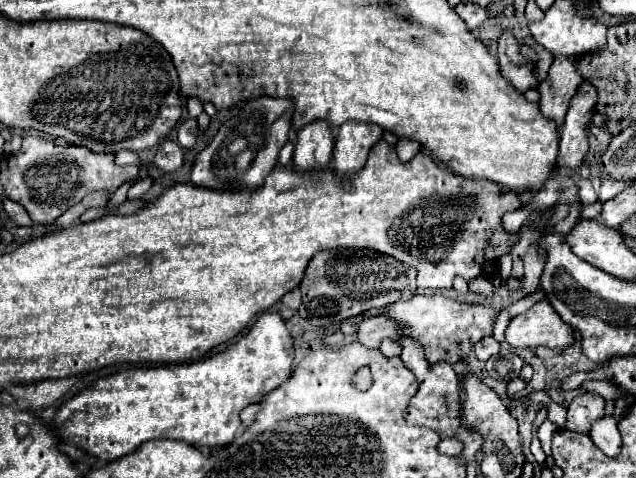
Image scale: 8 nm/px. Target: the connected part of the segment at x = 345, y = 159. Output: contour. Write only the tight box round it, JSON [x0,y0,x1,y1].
[333,122,383,180]

